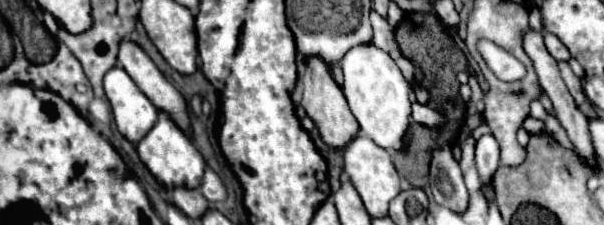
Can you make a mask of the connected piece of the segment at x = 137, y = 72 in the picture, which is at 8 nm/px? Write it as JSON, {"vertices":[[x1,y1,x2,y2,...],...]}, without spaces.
{"vertices":[[133,41,119,43,117,61,129,73,129,77,137,83,137,87,149,97,149,101,169,113,173,121,187,133,189,131,189,117,187,117,187,103,183,95,163,77,163,73,155,67,151,57]]}

